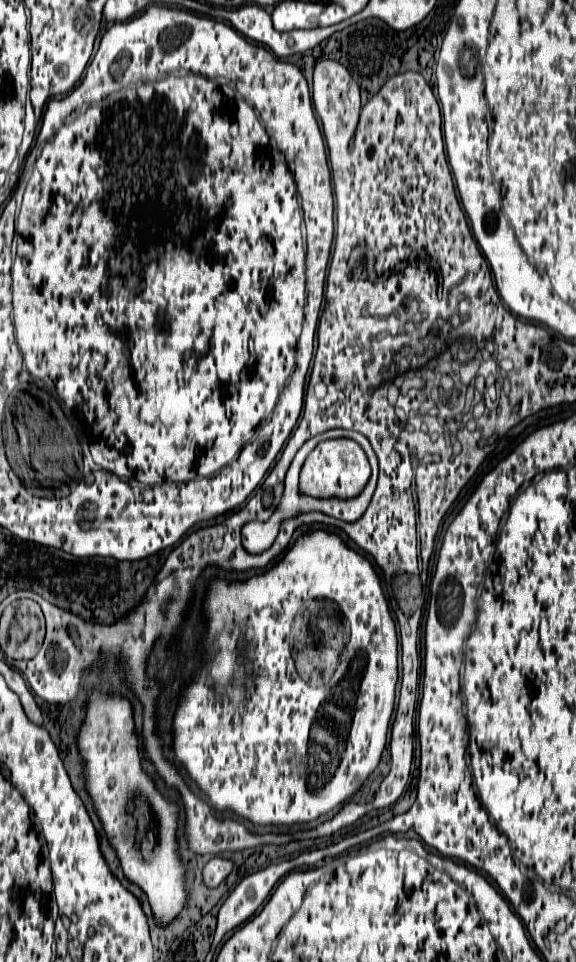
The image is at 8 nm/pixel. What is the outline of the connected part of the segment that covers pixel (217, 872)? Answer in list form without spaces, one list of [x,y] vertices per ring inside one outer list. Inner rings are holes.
[[[211,858],[205,868],[203,868],[203,884],[207,888],[217,888],[225,878],[227,874],[231,872],[233,864],[229,860],[223,860],[223,858]]]

